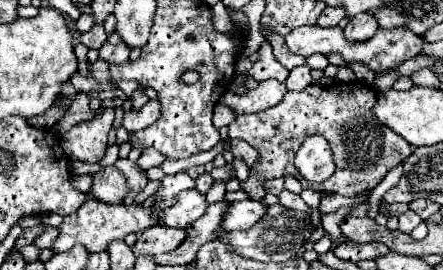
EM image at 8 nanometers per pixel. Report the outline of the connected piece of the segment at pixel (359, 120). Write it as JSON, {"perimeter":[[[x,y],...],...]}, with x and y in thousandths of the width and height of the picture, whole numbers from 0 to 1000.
{"perimeter":[[[752,304],[738,319],[698,311],[679,341],[648,341],[639,370],[607,407],[535,430],[517,459],[517,504],[549,511],[585,563],[585,593],[567,615],[562,659],[544,674],[544,704],[553,704],[567,741],[589,748],[589,733],[598,726],[594,667],[616,667],[634,652],[679,659],[675,630],[661,607],[661,585],[684,519],[707,496],[725,496],[743,519],[761,630],[729,681],[707,681],[679,659],[684,700],[707,696],[716,711],[770,719],[792,733],[819,704],[847,696],[887,615],[919,593],[932,563],[905,504],[883,489],[874,467],[847,459],[847,430],[837,422],[847,378],[851,341],[842,341],[815,304]]]}

